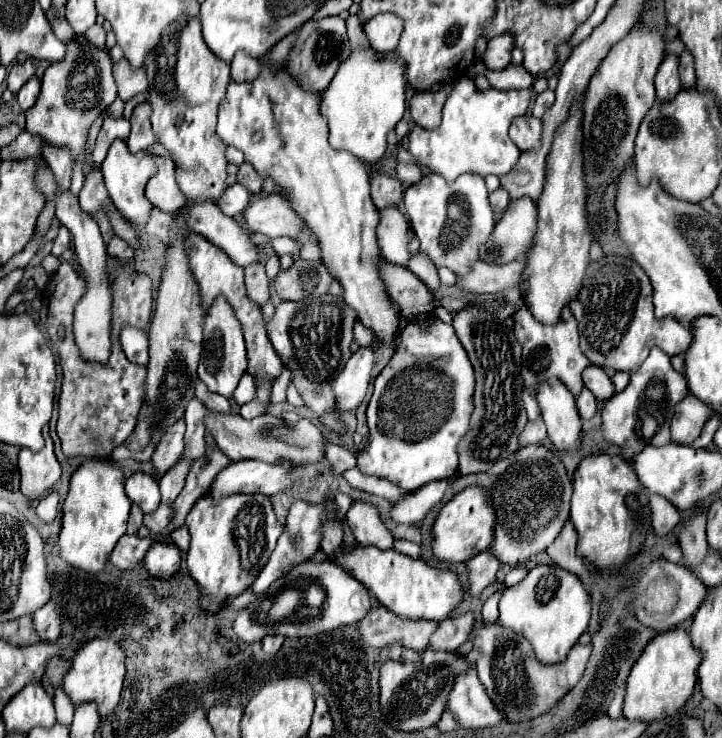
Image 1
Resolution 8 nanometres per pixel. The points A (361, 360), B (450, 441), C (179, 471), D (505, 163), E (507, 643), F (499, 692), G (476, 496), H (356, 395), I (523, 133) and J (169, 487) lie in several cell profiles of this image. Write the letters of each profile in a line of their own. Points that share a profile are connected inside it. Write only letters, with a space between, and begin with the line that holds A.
A H
B
C J
D
E F
G
I

